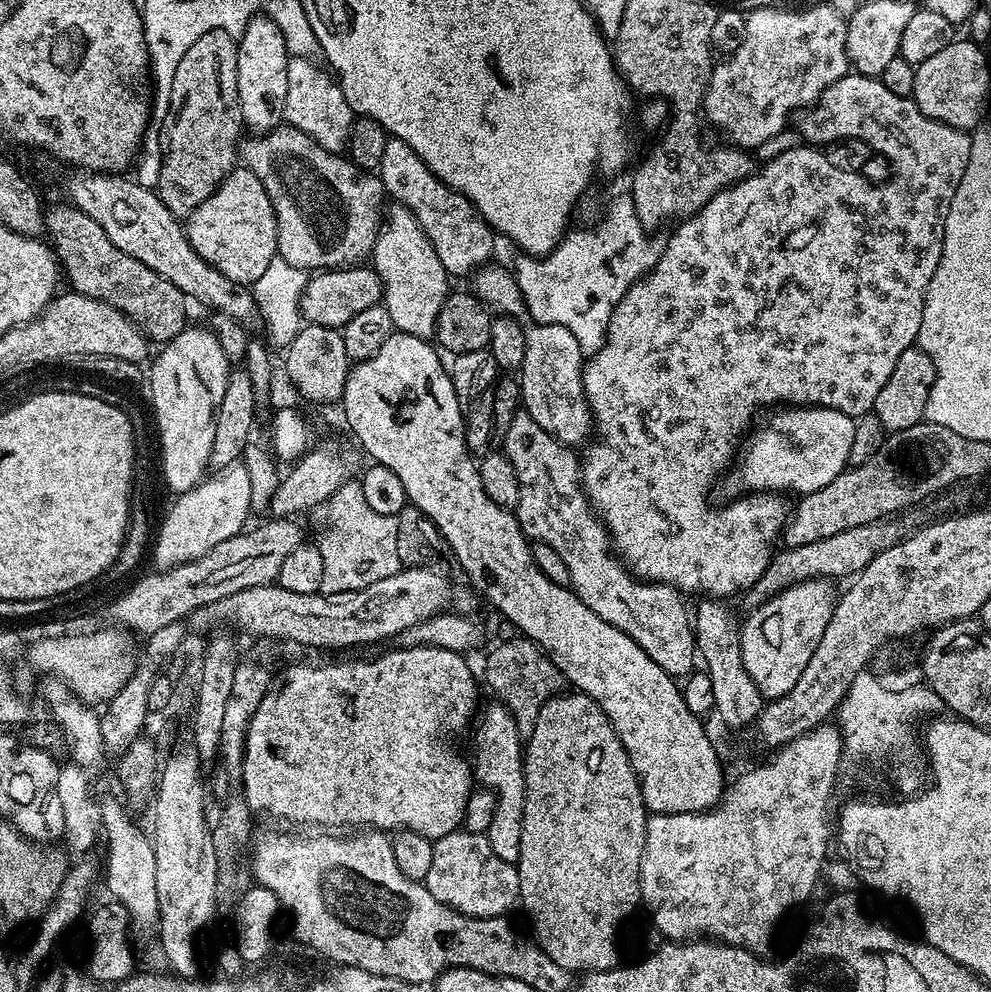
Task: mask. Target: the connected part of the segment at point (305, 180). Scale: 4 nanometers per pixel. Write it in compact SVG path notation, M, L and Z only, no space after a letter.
M281 126L273 128L263 138L252 139L256 140L245 139L239 145L238 156L243 167L250 169L260 179L274 206L279 259L305 270L335 270L359 265L363 261L360 259L371 253L376 245L376 235L380 233L386 193L379 175L357 168L351 159L343 155L335 156L331 147L319 144L297 128Z

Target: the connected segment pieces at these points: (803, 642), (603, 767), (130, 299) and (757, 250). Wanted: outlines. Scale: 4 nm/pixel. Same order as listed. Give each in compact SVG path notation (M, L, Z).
M817 578L782 590L774 598L759 605L748 621L743 621L740 633L742 658L750 678L769 701L790 694L806 666L814 658L814 650L820 642L828 623L832 620L838 596L832 593L827 579Z
M569 691L569 696L557 694L542 706L536 719L534 730L527 737L524 749L524 817L522 818L522 850L516 859L516 873L520 879L519 907L524 907L528 920L532 923L531 939L558 966L573 974L591 974L594 972L609 972L621 963L620 948L616 945L616 931L620 928L620 916L624 916L640 900L640 867L644 858L644 847L650 815L644 807L644 799L640 793L640 780L628 757L627 750L622 746L618 734L612 725L612 719L583 692Z
M63 203L45 211L44 231L67 283L68 280L72 283L69 284L71 291L114 306L126 314L128 320L133 320L149 341L167 342L183 332L186 327L184 292L178 290L174 282L166 282L166 278L154 274L154 270L138 262L138 258L130 258L130 254L118 250L118 246L106 238L106 230L75 204Z
M859 74L843 76L838 82L834 82L834 86L830 86L825 90L818 103L808 114L809 116L804 120L804 132L813 140L808 139L813 145L827 146L835 140L861 140L872 147L873 153L885 156L892 163L892 177L884 183L884 192L876 192L876 196L888 196L888 200L876 200L876 204L872 204L872 212L820 212L820 216L824 216L824 220L816 220L816 212L740 212L740 200L716 200L710 198L710 202L706 202L704 209L696 213L691 220L685 220L675 225L676 233L669 238L668 245L664 248L664 253L662 251L659 253L656 265L653 266L651 272L644 279L636 281L632 289L622 298L622 302L618 302L618 306L608 323L608 333L604 339L602 350L595 352L584 366L584 393L588 399L588 409L592 412L595 435L597 437L600 435L600 444L589 443L587 445L587 448L589 447L588 457L582 460L580 478L584 486L584 493L588 495L589 504L595 510L597 516L600 517L600 521L604 523L604 527L608 529L612 547L616 555L623 560L624 567L633 576L646 580L649 584L669 584L671 588L677 588L681 594L704 592L700 594L708 598L728 598L724 596L736 596L739 592L740 595L747 593L748 589L754 586L754 582L758 582L758 578L762 578L762 574L768 568L768 563L772 561L772 557L777 551L778 546L776 546L776 543L778 545L781 543L782 533L790 519L790 508L784 505L785 497L780 494L748 494L745 500L736 500L729 508L724 508L719 512L718 509L712 508L711 502L708 501L708 495L711 494L712 487L715 486L716 479L720 476L720 471L731 462L732 455L735 454L736 447L739 446L740 439L743 438L744 431L747 430L748 423L751 422L756 408L764 408L767 404L776 404L772 406L811 406L838 410L842 414L853 418L867 416L875 409L878 394L882 394L882 388L886 386L888 379L894 374L894 368L898 366L898 360L902 358L902 354L906 349L913 347L917 343L920 327L924 321L924 295L939 268L939 262L943 256L946 214L950 210L950 202L954 198L954 190L958 186L958 182L962 182L962 174L966 174L966 162L970 162L972 137L967 131L951 128L945 124L939 124L936 120L926 118L915 100L898 94L890 94L890 90L886 90L883 82L874 76L861 76Z

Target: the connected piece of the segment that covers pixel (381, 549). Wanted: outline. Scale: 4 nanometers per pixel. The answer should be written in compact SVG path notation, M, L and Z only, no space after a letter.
M358 486L339 488L319 509L324 533L318 539L322 554L322 586L320 592L349 592L370 586L400 571L398 558L398 526L395 516L377 514L366 506L366 498Z

